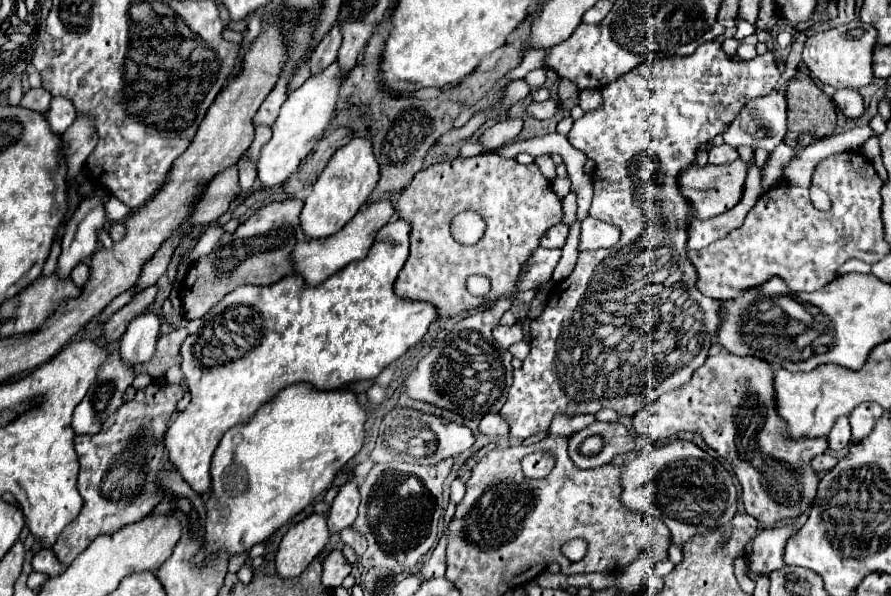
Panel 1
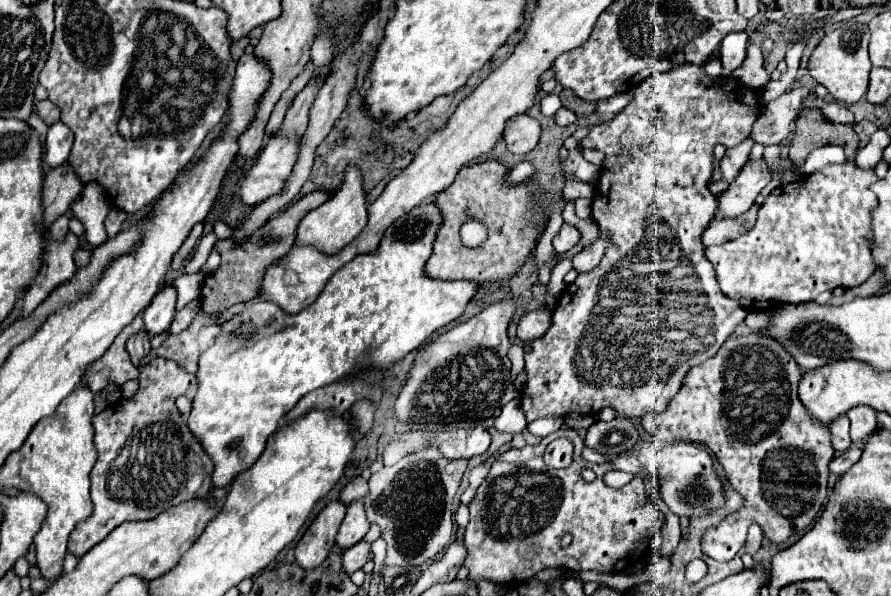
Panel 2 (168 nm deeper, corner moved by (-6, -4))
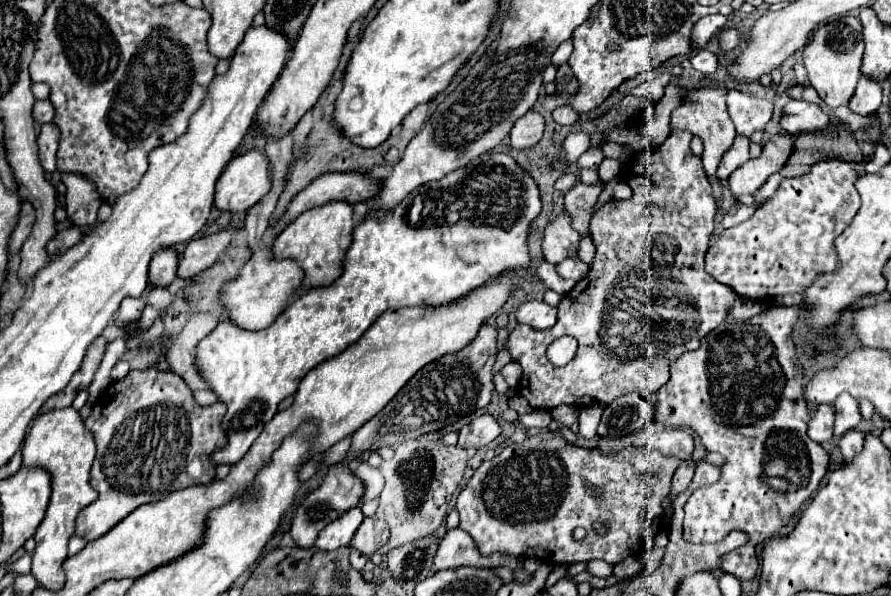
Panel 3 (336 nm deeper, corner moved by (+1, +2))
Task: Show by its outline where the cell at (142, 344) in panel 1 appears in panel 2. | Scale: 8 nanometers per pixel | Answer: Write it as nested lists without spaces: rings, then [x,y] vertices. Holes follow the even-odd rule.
[[[164,285],[156,293],[150,307],[144,311],[144,329],[152,337],[168,331],[170,321],[174,319],[174,311],[176,311],[176,287]]]

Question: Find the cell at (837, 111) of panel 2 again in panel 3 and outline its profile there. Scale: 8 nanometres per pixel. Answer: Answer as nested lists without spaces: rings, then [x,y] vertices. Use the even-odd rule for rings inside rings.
[[[789,101],[783,107],[783,119],[781,127],[787,133],[799,133],[799,131],[819,131],[829,125],[829,115],[823,113],[823,109],[815,103],[807,101]]]

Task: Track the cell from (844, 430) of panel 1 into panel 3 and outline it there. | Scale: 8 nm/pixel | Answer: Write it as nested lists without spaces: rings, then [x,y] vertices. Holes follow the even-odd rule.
[[[829,405],[817,407],[809,421],[809,437],[817,443],[825,443],[833,437],[833,423],[835,423],[835,413]]]

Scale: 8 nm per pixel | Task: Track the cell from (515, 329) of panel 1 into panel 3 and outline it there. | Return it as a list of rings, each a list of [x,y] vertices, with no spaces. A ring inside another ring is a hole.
[[[527,301],[517,309],[515,317],[517,317],[517,323],[529,325],[541,331],[541,329],[553,327],[557,319],[557,307],[551,307],[545,301]]]

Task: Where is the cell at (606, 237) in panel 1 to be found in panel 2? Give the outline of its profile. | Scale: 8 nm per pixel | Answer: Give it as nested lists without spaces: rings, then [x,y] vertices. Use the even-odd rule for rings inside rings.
[[[598,237],[590,247],[582,249],[582,251],[572,259],[572,267],[574,267],[578,273],[590,273],[590,271],[600,263],[606,247],[608,247],[608,239]]]

